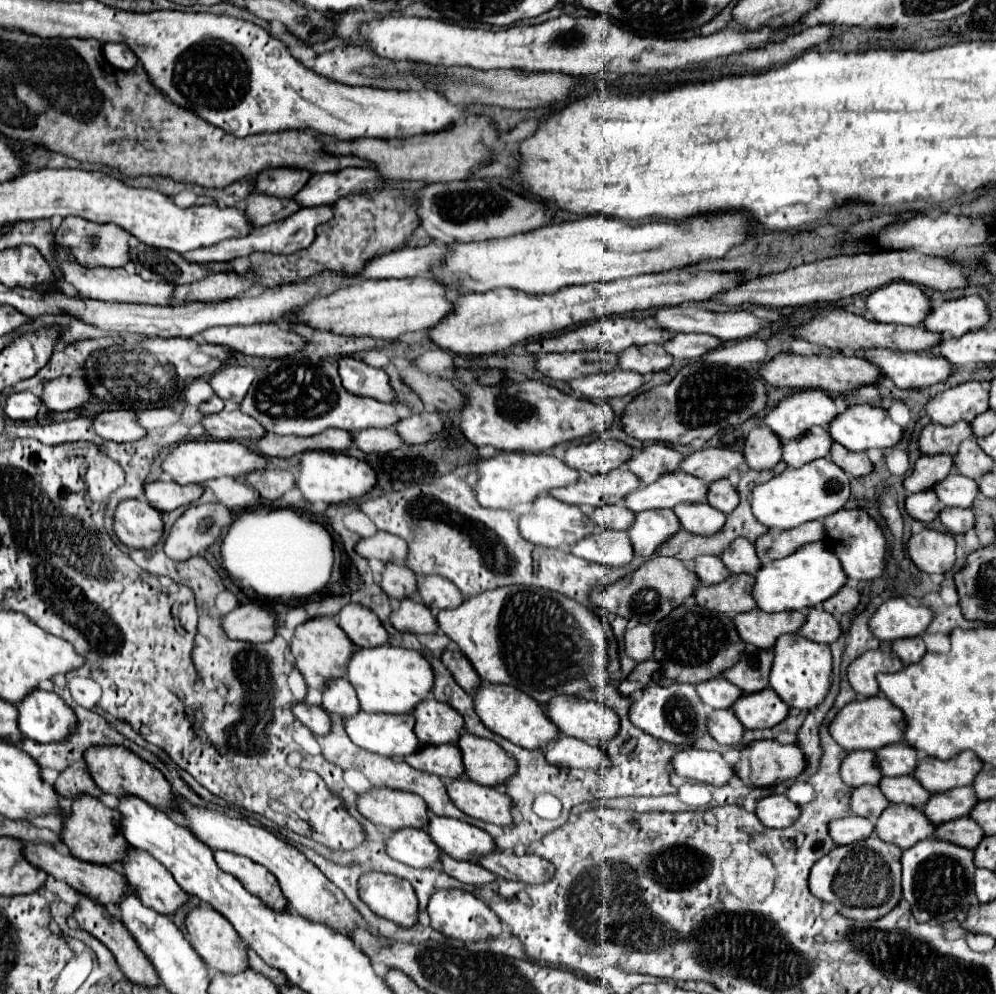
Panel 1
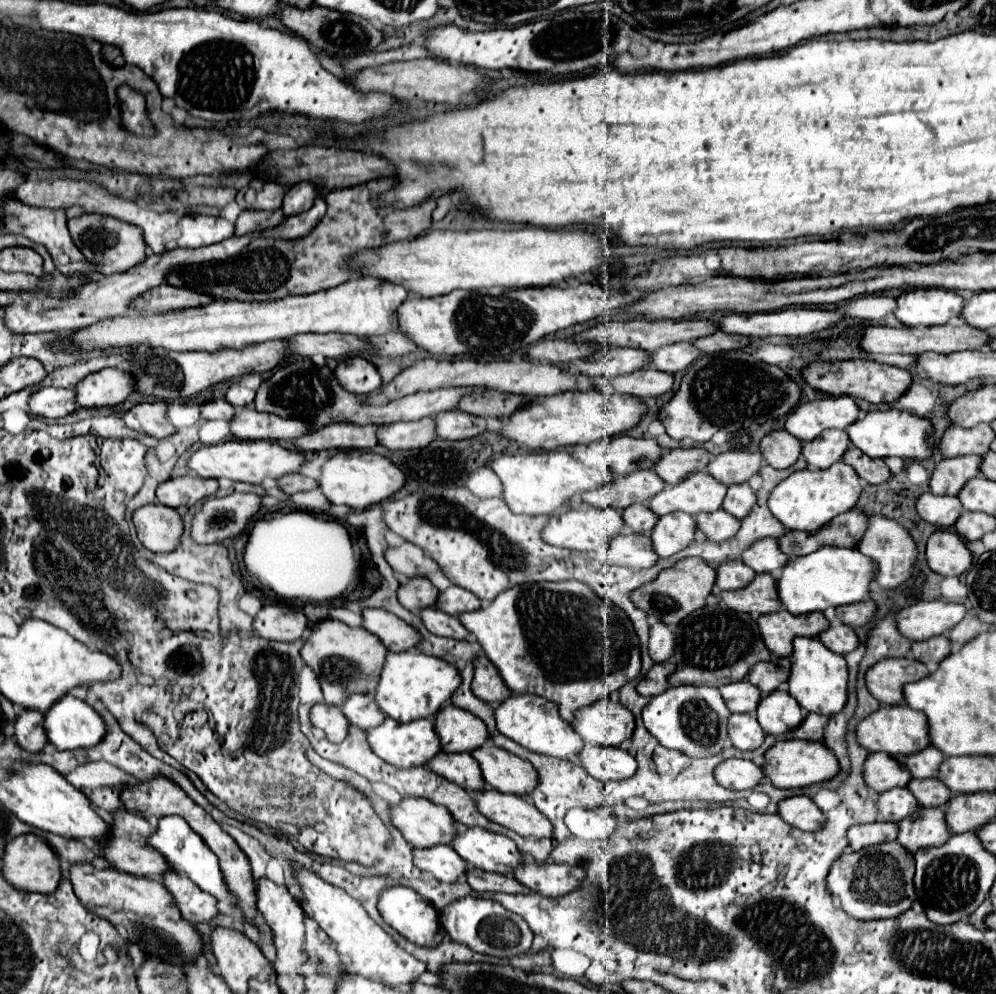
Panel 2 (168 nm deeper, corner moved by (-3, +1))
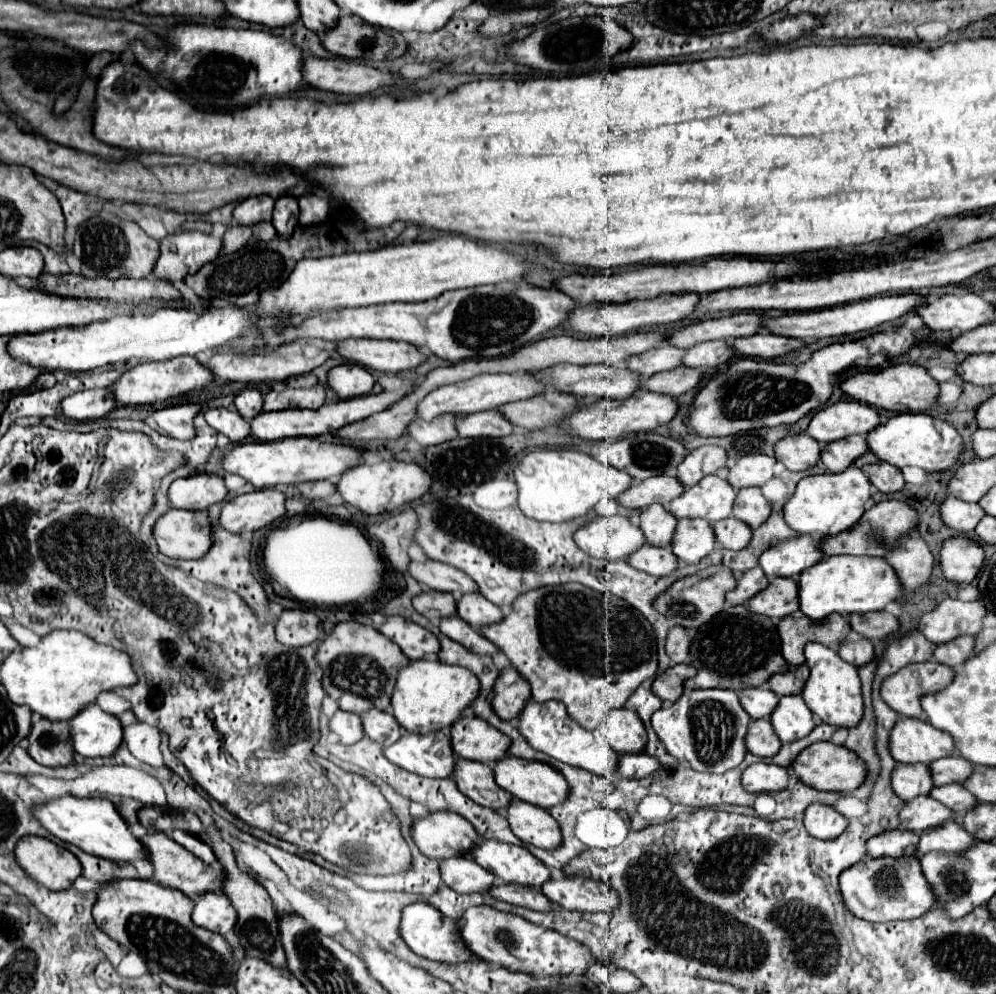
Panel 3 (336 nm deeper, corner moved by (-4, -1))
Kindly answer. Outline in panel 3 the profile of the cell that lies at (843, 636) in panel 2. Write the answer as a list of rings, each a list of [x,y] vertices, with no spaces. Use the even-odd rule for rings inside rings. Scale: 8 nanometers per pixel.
[[[855,636],[853,640],[845,640],[839,648],[839,656],[853,664],[853,666],[865,666],[869,662],[875,660],[875,648],[871,644],[871,640],[863,638],[863,636]]]

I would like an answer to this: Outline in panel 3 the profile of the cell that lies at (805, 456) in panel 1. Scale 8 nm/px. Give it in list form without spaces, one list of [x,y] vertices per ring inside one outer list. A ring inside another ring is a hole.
[[[849,436],[837,442],[823,444],[821,462],[827,466],[829,472],[843,472],[865,452],[869,452],[865,436]]]

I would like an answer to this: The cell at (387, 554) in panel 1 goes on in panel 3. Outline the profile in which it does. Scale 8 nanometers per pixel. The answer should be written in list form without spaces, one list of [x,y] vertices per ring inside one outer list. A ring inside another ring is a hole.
[[[435,560],[411,562],[409,572],[417,582],[437,592],[451,592],[455,596],[463,596],[467,592],[479,592],[477,584],[463,570],[453,568],[449,564],[441,564]]]

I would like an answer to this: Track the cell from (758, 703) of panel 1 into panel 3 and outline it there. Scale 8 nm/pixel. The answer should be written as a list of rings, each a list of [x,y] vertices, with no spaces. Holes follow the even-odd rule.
[[[783,696],[769,720],[773,722],[773,728],[781,742],[805,738],[815,728],[813,712],[805,706],[803,696]]]

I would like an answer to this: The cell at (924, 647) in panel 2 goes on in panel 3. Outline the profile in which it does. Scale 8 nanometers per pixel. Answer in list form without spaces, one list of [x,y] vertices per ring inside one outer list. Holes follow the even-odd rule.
[[[961,636],[961,638],[955,638],[947,644],[937,646],[933,658],[941,664],[961,668],[965,664],[965,660],[969,660],[973,656],[973,648],[975,648],[975,638],[973,636]]]

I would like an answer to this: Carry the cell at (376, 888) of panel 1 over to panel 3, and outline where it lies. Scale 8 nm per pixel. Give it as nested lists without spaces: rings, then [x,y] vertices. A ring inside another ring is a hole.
[[[415,902],[403,908],[403,918],[401,918],[401,938],[405,940],[405,944],[419,956],[427,958],[427,960],[435,960],[435,962],[447,962],[447,964],[461,964],[473,958],[473,954],[469,952],[469,948],[465,946],[465,942],[461,940],[461,936],[457,934],[455,922],[445,918],[443,922],[443,914],[433,908],[431,904],[425,902]]]

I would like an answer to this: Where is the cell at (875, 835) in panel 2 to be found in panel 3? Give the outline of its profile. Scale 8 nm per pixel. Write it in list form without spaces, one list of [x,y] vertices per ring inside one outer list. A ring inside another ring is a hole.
[[[889,830],[885,834],[879,834],[877,838],[867,842],[867,852],[873,858],[881,856],[891,856],[891,858],[901,858],[901,856],[913,856],[919,844],[919,836],[909,830]]]

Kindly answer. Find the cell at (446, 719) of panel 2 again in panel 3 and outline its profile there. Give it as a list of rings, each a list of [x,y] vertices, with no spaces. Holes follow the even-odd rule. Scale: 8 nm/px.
[[[459,718],[451,728],[451,742],[455,754],[467,760],[477,760],[483,764],[495,764],[509,754],[511,738],[495,730],[481,718]]]

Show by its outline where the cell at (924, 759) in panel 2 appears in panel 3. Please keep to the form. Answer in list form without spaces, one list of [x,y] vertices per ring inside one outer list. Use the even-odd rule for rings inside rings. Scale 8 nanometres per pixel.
[[[949,756],[941,758],[933,764],[929,764],[933,772],[935,786],[945,786],[953,782],[965,782],[973,774],[973,764],[961,756]]]

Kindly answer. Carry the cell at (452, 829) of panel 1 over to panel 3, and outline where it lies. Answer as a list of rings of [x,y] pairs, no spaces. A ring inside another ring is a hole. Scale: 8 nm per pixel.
[[[483,840],[477,848],[471,850],[471,856],[475,862],[479,862],[479,866],[493,872],[507,884],[539,888],[551,878],[549,868],[523,846]]]

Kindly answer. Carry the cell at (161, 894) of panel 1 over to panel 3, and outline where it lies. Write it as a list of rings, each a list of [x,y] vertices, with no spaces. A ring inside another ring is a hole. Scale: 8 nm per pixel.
[[[207,892],[197,896],[197,904],[193,910],[193,922],[211,932],[225,936],[235,928],[237,912],[231,906],[229,898],[221,892]]]

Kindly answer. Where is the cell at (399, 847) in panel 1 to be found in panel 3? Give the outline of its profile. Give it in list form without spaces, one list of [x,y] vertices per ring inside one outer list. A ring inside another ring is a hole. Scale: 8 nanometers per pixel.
[[[455,856],[441,862],[441,878],[459,894],[487,892],[495,884],[495,876],[481,868],[473,858]]]

